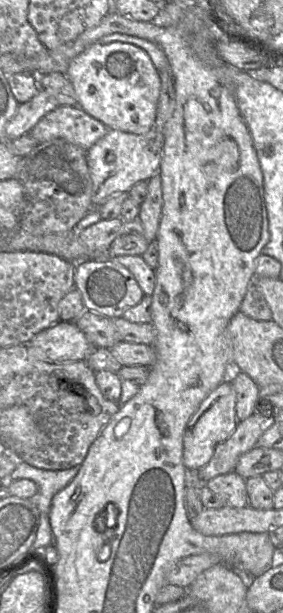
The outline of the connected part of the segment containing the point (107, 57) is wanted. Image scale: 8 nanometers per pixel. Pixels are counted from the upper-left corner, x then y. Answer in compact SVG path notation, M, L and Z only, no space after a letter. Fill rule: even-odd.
M97 42L70 62L65 75L73 84L78 106L108 129L146 134L154 128L161 81L143 49L123 42Z

